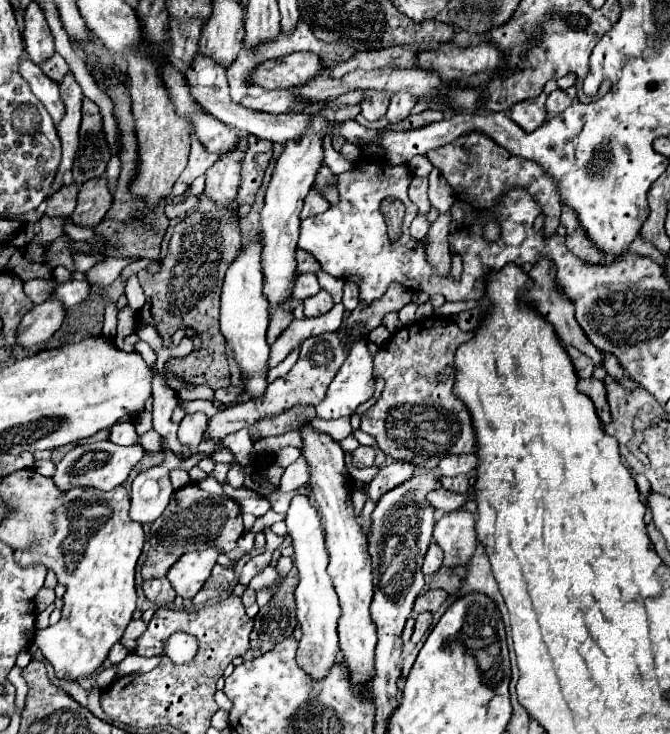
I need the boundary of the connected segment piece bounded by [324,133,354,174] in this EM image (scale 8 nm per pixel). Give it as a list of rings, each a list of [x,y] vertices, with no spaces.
[[[330,133],[324,139],[324,163],[327,165],[334,174],[341,174],[349,171],[354,165],[344,159],[344,157],[332,147],[330,143]]]

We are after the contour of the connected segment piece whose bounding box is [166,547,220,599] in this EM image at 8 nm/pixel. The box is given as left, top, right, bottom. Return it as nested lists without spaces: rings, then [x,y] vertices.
[[[200,549],[184,553],[168,571],[168,581],[172,583],[174,591],[184,597],[192,599],[210,577],[212,567],[216,565],[216,557],[220,555],[218,549]]]

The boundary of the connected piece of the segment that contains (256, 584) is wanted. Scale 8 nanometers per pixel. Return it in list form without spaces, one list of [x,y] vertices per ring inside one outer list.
[[[266,567],[264,571],[260,571],[260,573],[258,573],[258,575],[250,581],[250,587],[260,589],[260,587],[270,587],[270,585],[276,585],[276,577],[278,577],[276,569]]]

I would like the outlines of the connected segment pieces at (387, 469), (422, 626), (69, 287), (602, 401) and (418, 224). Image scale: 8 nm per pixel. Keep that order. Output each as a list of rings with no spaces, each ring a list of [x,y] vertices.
[[[388,461],[384,467],[378,469],[376,477],[370,481],[368,485],[368,497],[376,503],[382,493],[394,489],[396,485],[400,485],[402,481],[410,479],[414,475],[414,467],[408,461]]]
[[[422,613],[422,615],[418,615],[418,617],[416,617],[416,627],[414,627],[414,633],[412,633],[412,641],[418,643],[418,641],[424,637],[424,633],[428,631],[430,625],[432,625],[432,613]]]
[[[68,281],[68,283],[60,283],[58,289],[52,293],[52,297],[58,297],[64,307],[72,307],[76,303],[82,303],[90,297],[90,285],[86,281]]]
[[[580,379],[578,381],[578,391],[582,391],[584,395],[588,395],[596,407],[596,413],[602,421],[602,425],[610,423],[610,411],[608,411],[608,401],[606,401],[606,389],[602,381],[596,379]]]
[[[416,215],[414,221],[412,221],[412,225],[410,225],[410,233],[412,233],[412,237],[414,237],[414,239],[422,239],[422,237],[426,237],[428,229],[430,229],[430,221],[428,221],[428,217],[426,217],[426,215]]]

